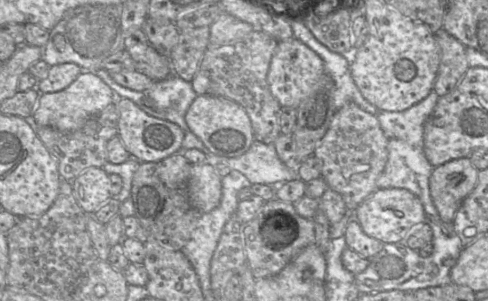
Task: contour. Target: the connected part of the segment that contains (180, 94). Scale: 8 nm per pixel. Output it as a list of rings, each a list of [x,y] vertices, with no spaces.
[[[98,69],[95,73],[112,89],[116,98],[130,99],[148,115],[172,122],[184,133],[190,131],[185,114],[197,96],[191,82],[171,74],[162,81],[153,81],[148,89],[139,92],[116,83],[107,70]]]

